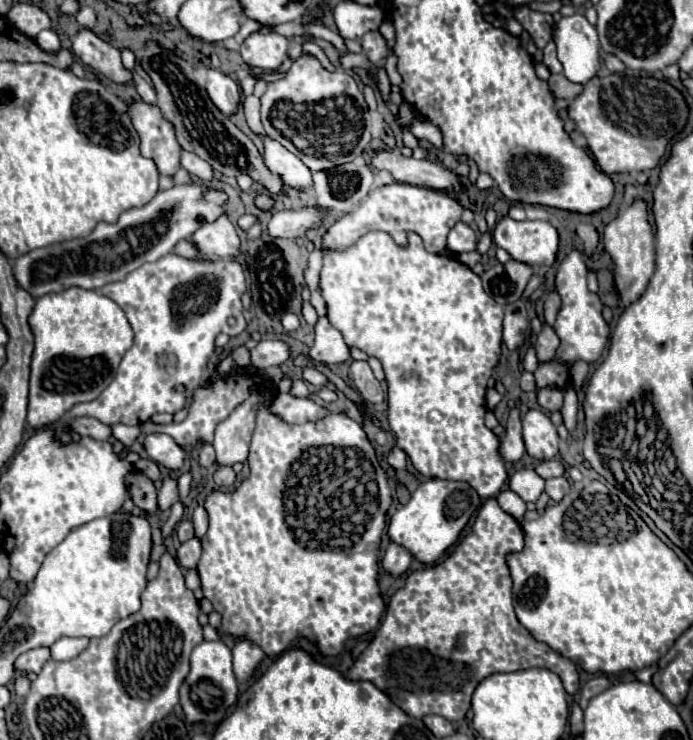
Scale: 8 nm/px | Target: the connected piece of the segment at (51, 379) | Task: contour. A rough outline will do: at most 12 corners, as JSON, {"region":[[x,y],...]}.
{"region":[[97,290],[35,300],[25,422],[95,400],[133,344]]}

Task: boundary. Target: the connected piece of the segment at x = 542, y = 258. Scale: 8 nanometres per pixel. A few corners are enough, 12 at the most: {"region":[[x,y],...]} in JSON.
{"region":[[503,216],[493,240],[533,268],[553,264],[559,234],[549,222]]}

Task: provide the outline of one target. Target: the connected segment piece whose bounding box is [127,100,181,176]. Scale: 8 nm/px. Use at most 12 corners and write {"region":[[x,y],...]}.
{"region":[[127,102],[141,156],[161,176],[179,168],[181,146],[159,106]]}

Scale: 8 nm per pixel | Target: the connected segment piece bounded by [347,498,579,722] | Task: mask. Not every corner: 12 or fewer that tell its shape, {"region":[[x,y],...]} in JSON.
{"region":[[495,498],[407,576],[347,676],[465,718],[495,672],[575,664],[513,612],[523,542]]}

